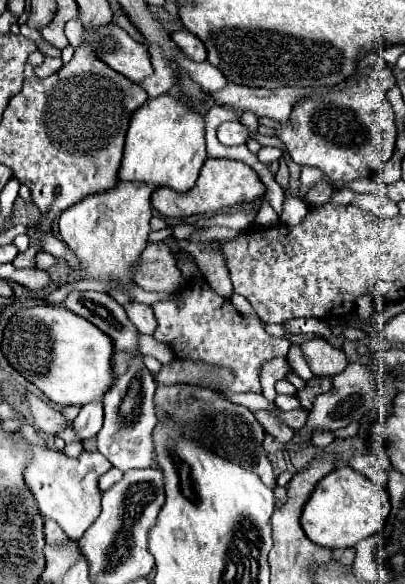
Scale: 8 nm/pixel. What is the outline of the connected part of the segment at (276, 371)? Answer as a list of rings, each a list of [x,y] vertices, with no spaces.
[[[281,357],[281,359],[273,359],[269,361],[267,365],[263,365],[263,371],[261,371],[261,385],[263,385],[263,397],[267,401],[275,401],[275,381],[279,379],[285,379],[285,373],[287,373],[287,359]]]

